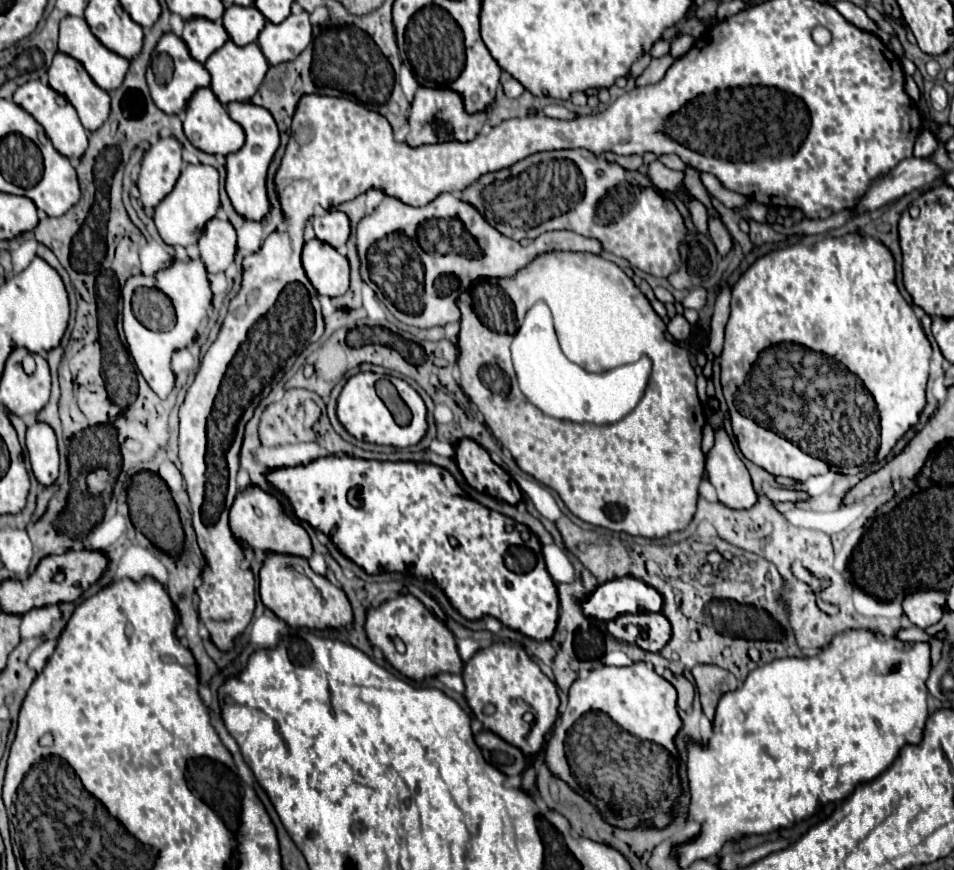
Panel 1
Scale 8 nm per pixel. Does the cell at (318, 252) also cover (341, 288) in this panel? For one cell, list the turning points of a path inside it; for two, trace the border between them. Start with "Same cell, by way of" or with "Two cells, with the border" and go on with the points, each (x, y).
Same cell, by way of (328, 270)

